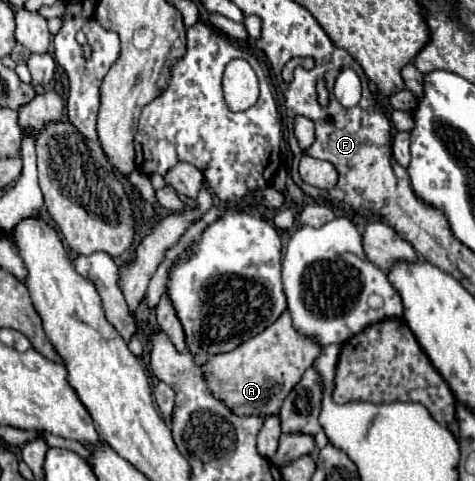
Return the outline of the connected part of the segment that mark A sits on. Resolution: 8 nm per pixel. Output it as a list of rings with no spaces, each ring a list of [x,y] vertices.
[[[283,312],[271,326],[255,338],[243,342],[243,346],[231,350],[231,354],[217,354],[215,358],[209,358],[201,364],[201,372],[211,396],[221,400],[233,414],[255,414],[267,418],[279,414],[279,406],[319,356],[319,350],[321,346],[309,338],[303,338],[303,334],[293,328],[291,316]]]

